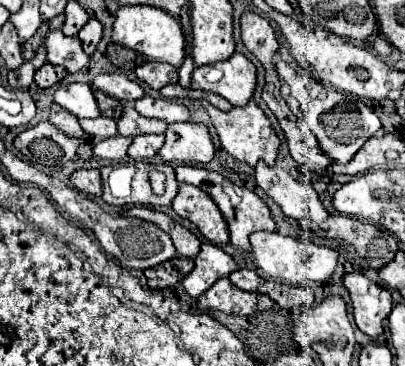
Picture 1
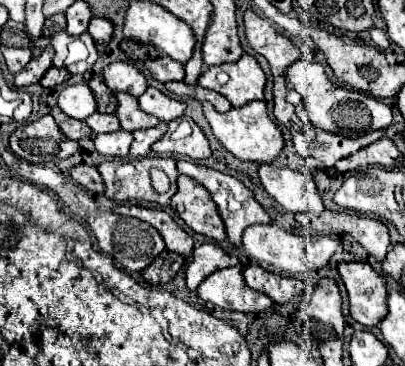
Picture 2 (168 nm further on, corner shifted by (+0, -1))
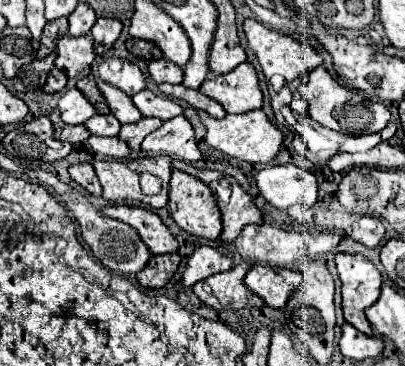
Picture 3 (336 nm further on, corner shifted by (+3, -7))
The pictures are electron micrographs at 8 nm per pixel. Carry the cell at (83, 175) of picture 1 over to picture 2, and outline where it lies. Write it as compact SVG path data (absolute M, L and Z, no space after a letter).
M79 164L79 166L73 166L69 170L71 178L77 180L81 186L89 188L91 192L103 192L105 190L105 184L103 184L103 178L99 174L99 170L95 166L87 166L87 164Z

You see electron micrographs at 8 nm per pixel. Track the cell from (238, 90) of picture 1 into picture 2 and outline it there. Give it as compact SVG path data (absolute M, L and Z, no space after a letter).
M243 54L241 60L233 64L219 64L203 70L197 84L223 94L231 106L239 108L253 100L263 100L265 80L265 72L257 60L249 54Z

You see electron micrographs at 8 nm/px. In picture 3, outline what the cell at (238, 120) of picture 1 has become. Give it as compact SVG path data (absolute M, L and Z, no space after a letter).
M198 110L198 116L200 116L202 124L206 126L206 142L212 148L216 148L216 150L220 150L220 152L224 152L232 158L246 160L246 162L268 164L280 152L284 134L268 122L268 118L262 110L250 110L250 112L244 112L244 114L228 114L222 120L212 118L204 110Z

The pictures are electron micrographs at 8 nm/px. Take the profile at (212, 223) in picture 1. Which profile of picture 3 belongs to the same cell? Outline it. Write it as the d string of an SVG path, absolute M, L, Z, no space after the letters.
M172 170L172 180L170 180L170 196L168 196L168 212L172 216L172 220L184 228L188 234L200 236L200 238L208 238L208 240L216 240L222 232L222 220L220 220L220 210L216 204L216 198L212 194L212 190L208 186L204 186L200 180L196 180L194 176L180 172L180 170Z

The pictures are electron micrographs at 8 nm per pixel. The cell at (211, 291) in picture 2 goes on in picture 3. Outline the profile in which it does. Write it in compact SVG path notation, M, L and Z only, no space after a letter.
M240 262L232 270L224 274L214 274L206 280L200 280L192 286L194 294L214 310L240 310L240 308L262 308L264 300L252 294L246 284L244 276L252 264Z

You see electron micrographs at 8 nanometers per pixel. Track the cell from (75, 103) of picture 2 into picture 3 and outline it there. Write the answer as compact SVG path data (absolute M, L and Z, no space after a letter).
M70 88L64 92L58 110L66 124L84 124L96 114L96 108L86 100L86 96L78 88Z

